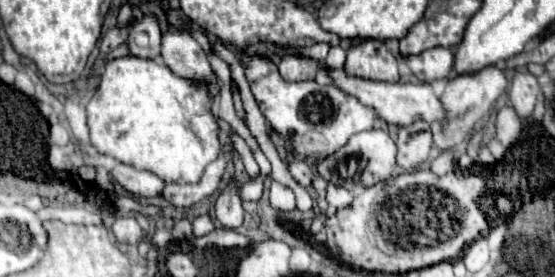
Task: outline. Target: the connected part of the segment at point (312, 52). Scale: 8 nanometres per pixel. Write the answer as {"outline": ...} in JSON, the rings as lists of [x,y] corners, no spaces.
{"outline":[[[316,43],[312,47],[299,47],[297,51],[305,56],[314,58],[320,62],[325,61],[331,46],[327,43]]]}

